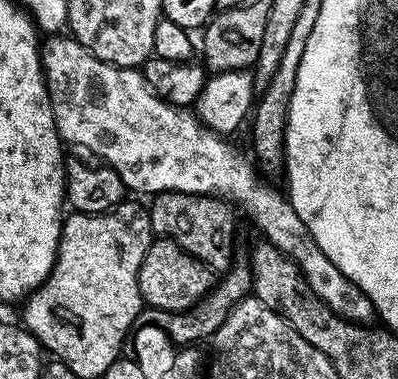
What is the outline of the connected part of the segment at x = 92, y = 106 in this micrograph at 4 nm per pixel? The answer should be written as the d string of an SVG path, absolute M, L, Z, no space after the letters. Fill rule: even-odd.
M50 35L41 42L40 52L42 54L42 74L46 76L46 90L50 96L52 103L52 111L54 112L54 122L58 124L58 135L62 138L67 146L79 145L82 149L87 149L90 153L95 153L99 162L112 166L120 175L120 179L125 183L127 190L138 193L150 193L149 195L157 195L160 193L208 193L216 197L221 197L235 206L242 205L242 209L248 216L254 220L254 225L263 233L265 240L278 249L282 254L295 265L298 266L302 273L303 279L308 283L308 287L322 300L329 309L336 315L340 315L345 321L355 321L357 325L365 325L375 320L374 304L368 299L368 295L364 295L364 291L360 291L360 287L356 287L356 283L352 283L346 278L342 272L336 267L336 263L332 263L332 259L328 259L328 255L324 255L324 251L320 251L320 247L316 243L316 239L312 239L312 235L308 231L308 227L300 219L300 215L296 215L296 211L290 205L289 200L281 192L278 193L274 189L269 189L264 182L258 181L260 178L259 170L256 168L255 162L249 156L247 158L234 145L229 145L229 140L223 139L219 134L207 129L197 116L189 108L181 105L169 105L166 101L161 101L156 94L148 87L145 77L137 68L126 68L124 66L110 65L108 62L102 62L92 52L88 51L70 35Z

